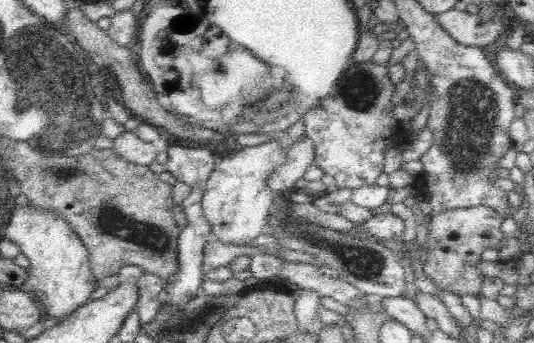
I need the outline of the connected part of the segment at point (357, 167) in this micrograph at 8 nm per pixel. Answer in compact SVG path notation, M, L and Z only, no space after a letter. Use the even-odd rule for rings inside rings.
M352 60L333 94L306 112L304 132L315 146L315 164L335 178L336 189L376 185L386 152L408 142L402 123L394 120L394 90L388 65L375 64L373 60L357 64Z

